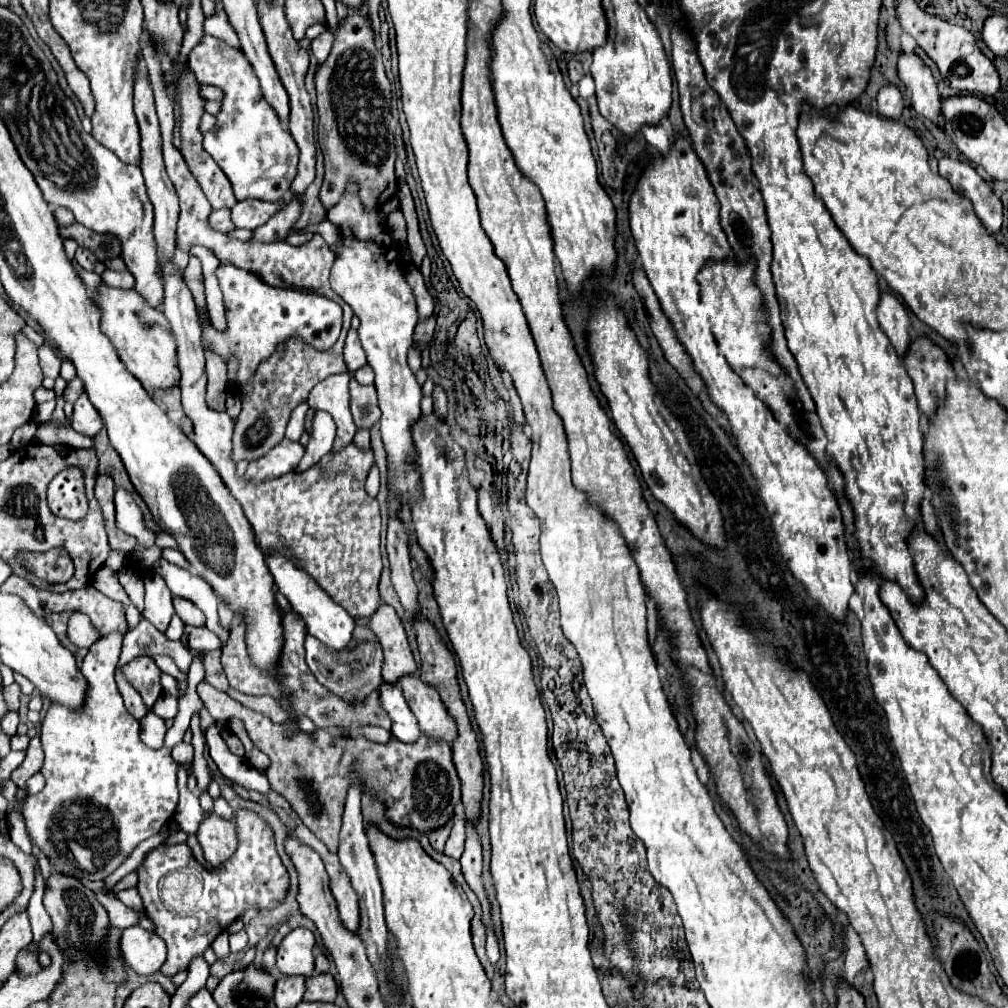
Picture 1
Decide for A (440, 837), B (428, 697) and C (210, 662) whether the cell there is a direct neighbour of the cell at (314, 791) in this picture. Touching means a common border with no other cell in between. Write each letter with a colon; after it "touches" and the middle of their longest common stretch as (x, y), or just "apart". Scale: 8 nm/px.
A: touches (442, 827)
B: touches (436, 740)
C: touches (214, 686)

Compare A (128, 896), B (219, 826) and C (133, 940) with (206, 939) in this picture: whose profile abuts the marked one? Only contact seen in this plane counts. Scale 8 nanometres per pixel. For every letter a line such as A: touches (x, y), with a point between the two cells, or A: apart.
A: touches (141, 897)
B: touches (235, 850)
C: touches (166, 948)

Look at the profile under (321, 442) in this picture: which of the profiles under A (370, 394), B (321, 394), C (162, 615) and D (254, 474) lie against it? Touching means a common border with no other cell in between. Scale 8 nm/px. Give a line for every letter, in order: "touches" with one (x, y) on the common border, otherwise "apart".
A: apart
B: touches (334, 423)
C: apart
D: touches (301, 459)

